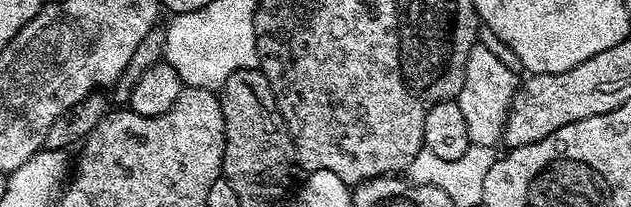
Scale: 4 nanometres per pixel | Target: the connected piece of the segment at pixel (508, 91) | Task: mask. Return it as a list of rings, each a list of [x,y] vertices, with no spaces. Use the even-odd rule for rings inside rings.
[[[476,45],[468,57],[464,85],[456,102],[468,124],[471,144],[475,147],[494,147],[503,138],[506,117],[510,112],[514,94],[519,89],[520,79],[514,76],[513,69],[496,52],[482,46]]]

